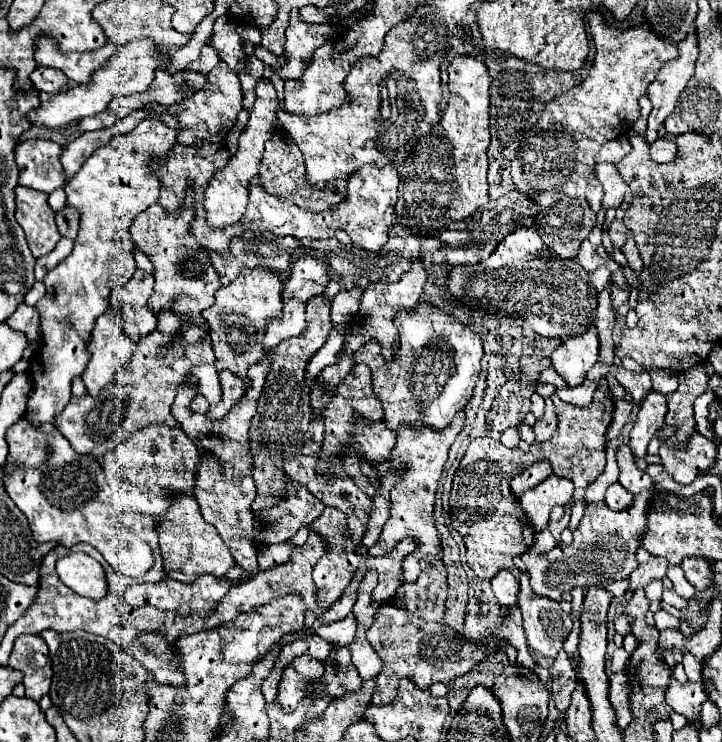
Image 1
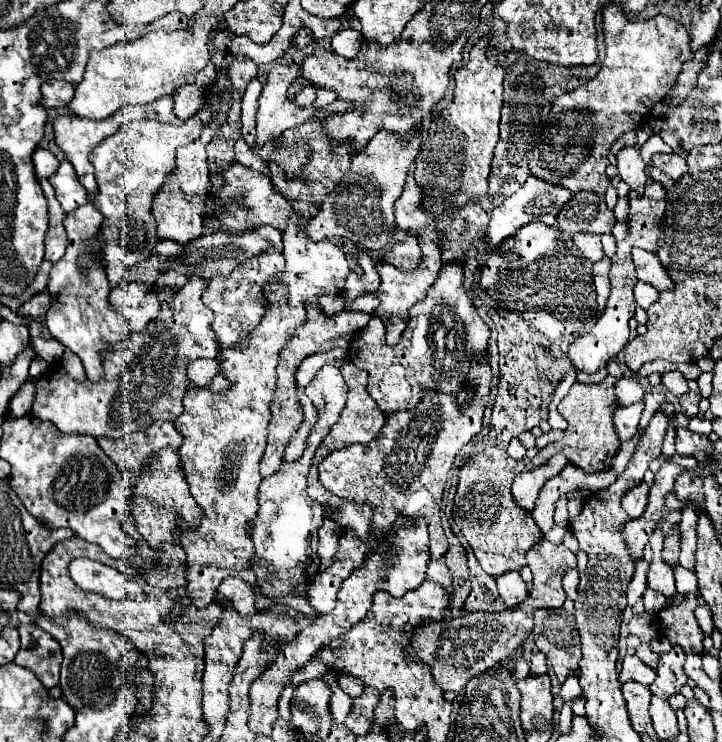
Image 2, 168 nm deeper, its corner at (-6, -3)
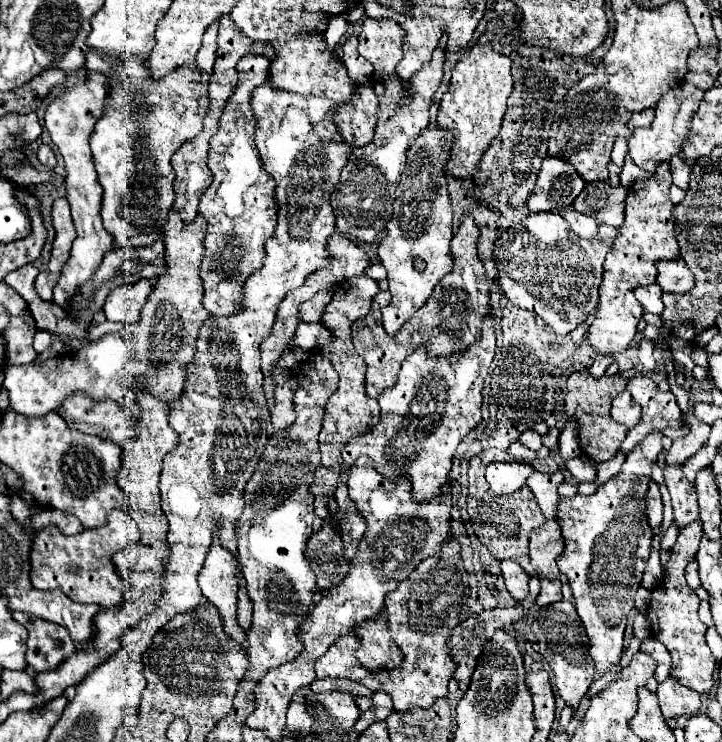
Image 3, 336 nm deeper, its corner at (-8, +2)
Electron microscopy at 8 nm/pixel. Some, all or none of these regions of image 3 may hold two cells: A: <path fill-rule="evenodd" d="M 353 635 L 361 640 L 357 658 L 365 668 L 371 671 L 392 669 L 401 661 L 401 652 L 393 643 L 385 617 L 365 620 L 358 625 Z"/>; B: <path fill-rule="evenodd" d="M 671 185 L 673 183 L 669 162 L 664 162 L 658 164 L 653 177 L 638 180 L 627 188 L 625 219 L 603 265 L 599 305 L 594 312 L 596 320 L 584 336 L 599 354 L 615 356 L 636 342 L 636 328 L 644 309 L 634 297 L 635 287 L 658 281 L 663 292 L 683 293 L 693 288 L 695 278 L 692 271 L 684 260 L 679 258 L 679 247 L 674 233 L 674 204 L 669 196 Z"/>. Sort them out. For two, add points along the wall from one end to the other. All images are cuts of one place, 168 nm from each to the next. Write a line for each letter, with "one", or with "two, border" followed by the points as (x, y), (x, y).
A: one
B: two, border (678, 258), (657, 259), (652, 264), (656, 271), (656, 280)

